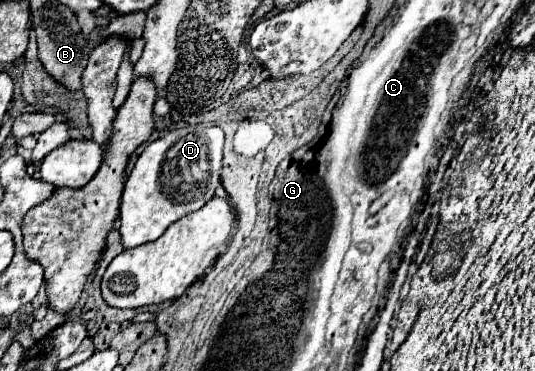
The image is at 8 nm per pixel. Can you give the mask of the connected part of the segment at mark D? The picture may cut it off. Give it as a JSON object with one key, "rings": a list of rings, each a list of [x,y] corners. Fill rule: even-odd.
{"rings":[[[186,125],[180,129],[174,129],[166,133],[164,137],[152,141],[142,155],[136,159],[132,173],[128,175],[122,191],[120,201],[120,215],[118,215],[118,233],[122,239],[122,245],[126,249],[144,245],[148,241],[156,241],[168,225],[178,221],[180,217],[198,211],[208,199],[214,197],[214,189],[220,185],[220,167],[222,167],[222,143],[224,133],[220,127],[194,127]]]}

